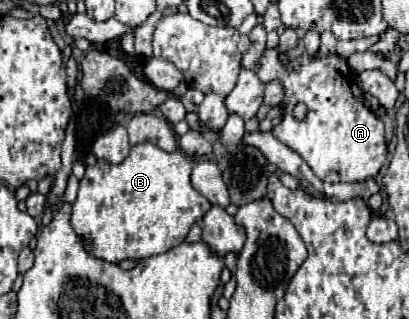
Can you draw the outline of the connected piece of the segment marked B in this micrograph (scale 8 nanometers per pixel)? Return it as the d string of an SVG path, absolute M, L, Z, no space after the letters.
M152 143L136 145L120 165L98 161L86 167L70 223L90 241L92 255L110 263L164 253L180 245L192 223L210 209L208 199L190 185L190 173L192 161L184 153L166 153Z

